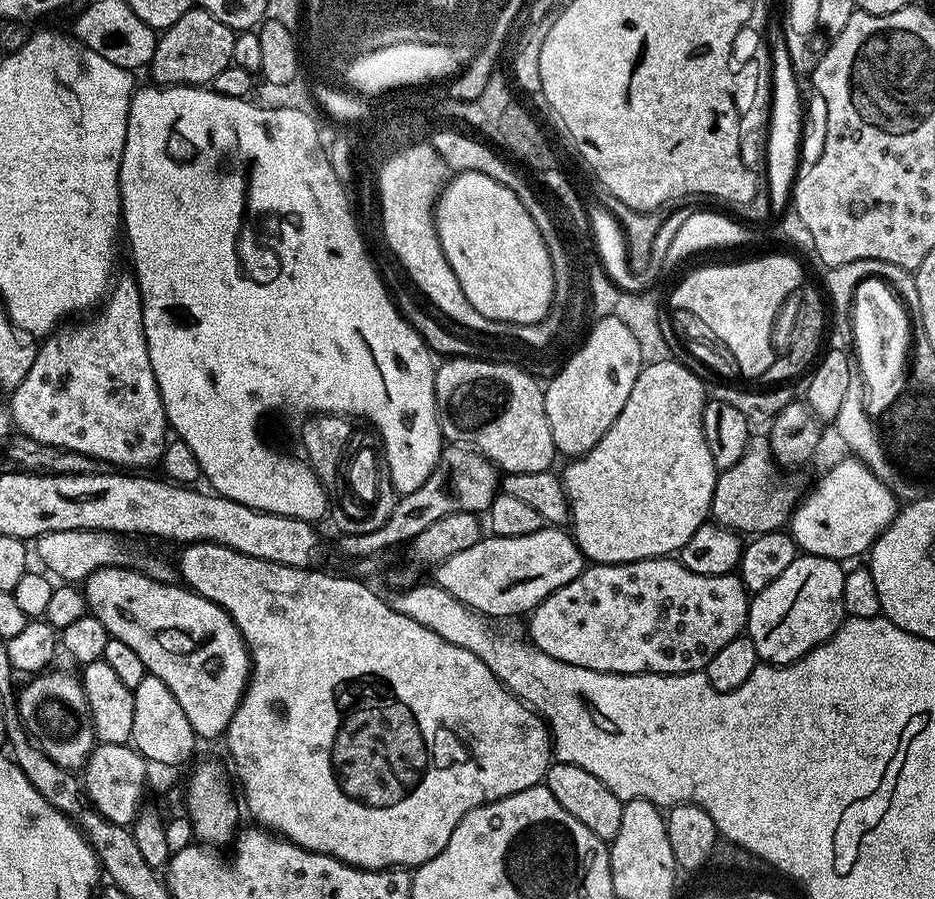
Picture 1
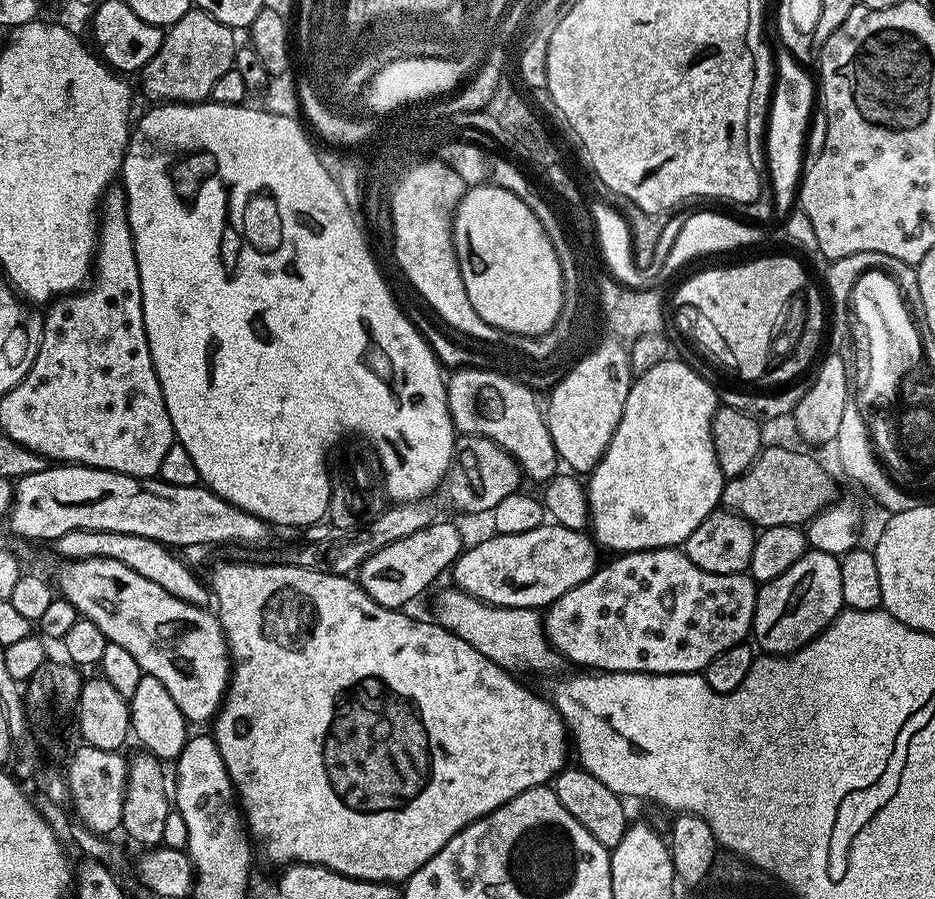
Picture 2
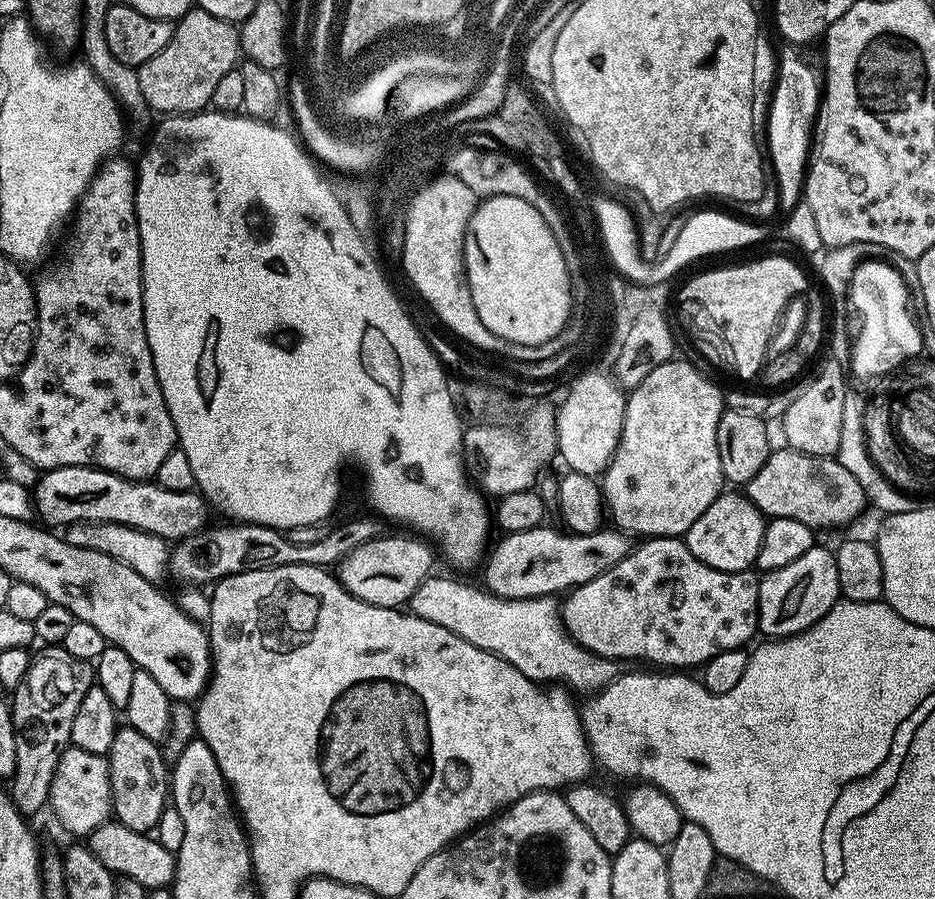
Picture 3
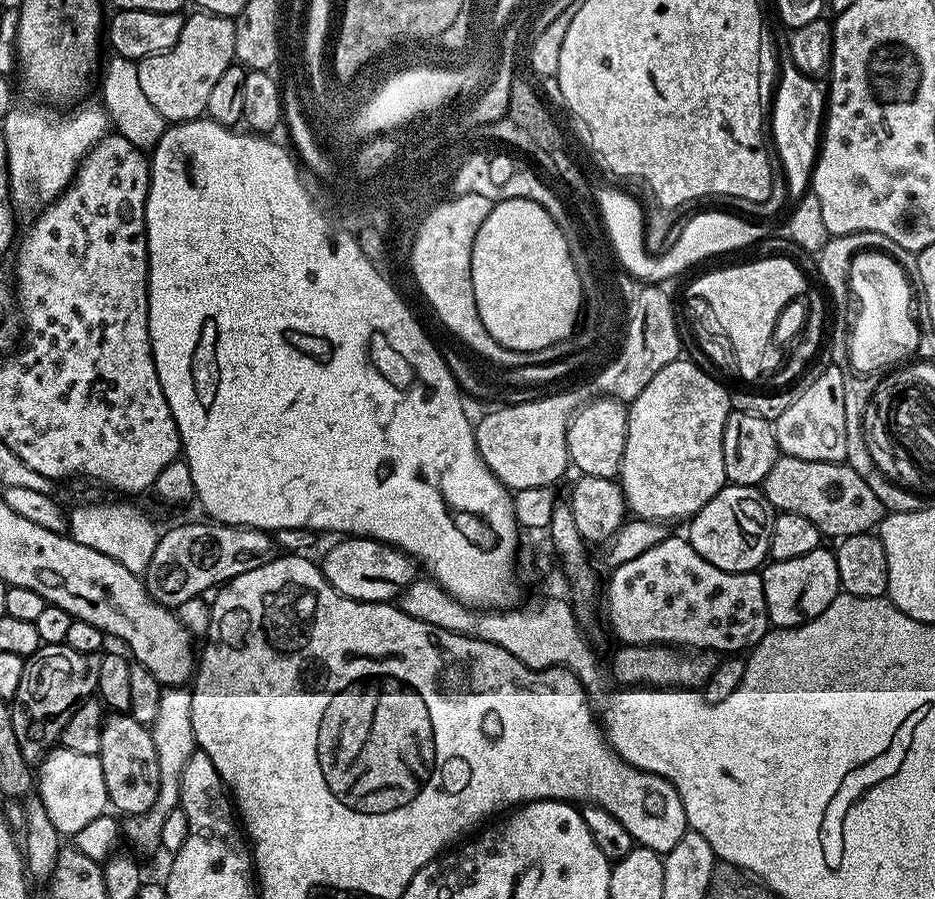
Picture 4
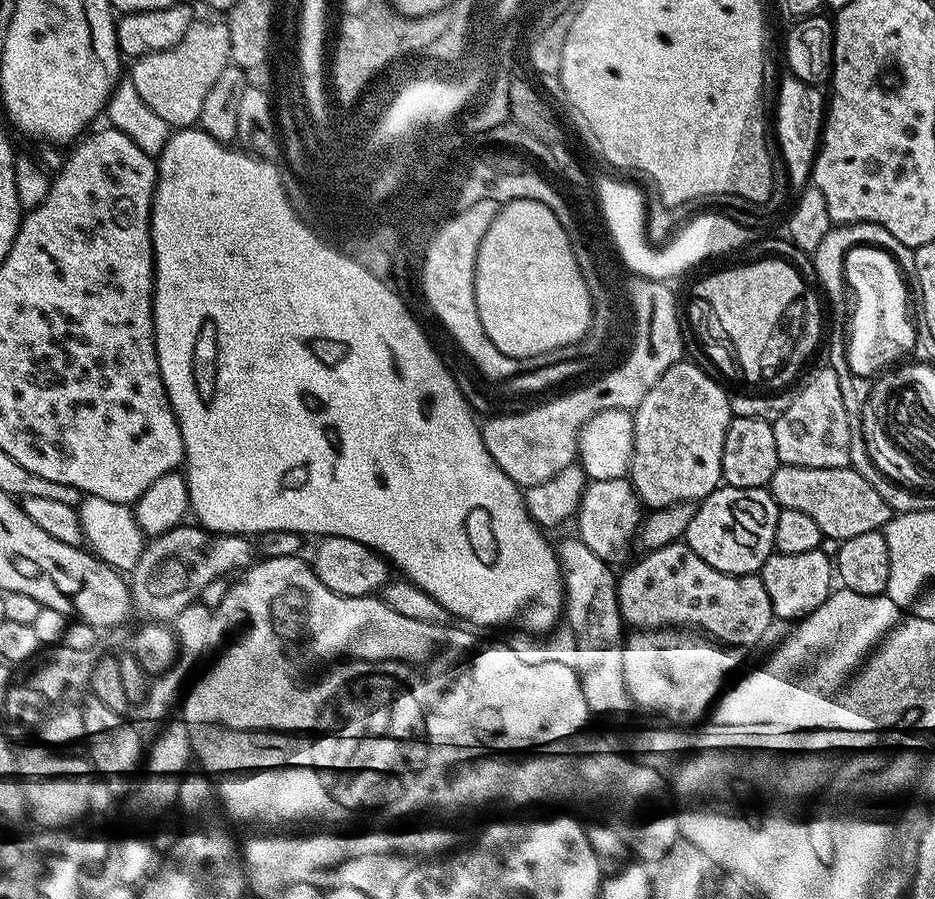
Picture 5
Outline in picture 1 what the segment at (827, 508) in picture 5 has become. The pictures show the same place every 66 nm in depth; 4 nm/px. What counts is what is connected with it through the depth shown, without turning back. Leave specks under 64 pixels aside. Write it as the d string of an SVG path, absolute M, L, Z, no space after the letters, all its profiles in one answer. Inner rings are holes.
M753 435L746 446L746 454L742 454L742 458L738 458L738 462L734 462L734 466L723 469L717 475L712 495L711 519L722 527L731 528L733 532L741 534L781 531L791 521L792 512L802 499L802 488L800 492L798 481L783 480L776 471L778 471L778 465L772 459L772 448L768 444L767 435Z

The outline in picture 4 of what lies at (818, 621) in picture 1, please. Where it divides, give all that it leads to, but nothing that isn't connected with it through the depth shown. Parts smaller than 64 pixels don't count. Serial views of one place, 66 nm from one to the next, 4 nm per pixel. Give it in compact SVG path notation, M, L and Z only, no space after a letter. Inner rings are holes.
M824 547L810 550L810 554L802 554L802 558L772 560L771 563L763 569L762 575L764 577L768 623L772 628L796 628L799 624L805 624L818 614L822 614L822 610L826 610L826 606L830 606L830 602L841 591L835 551Z

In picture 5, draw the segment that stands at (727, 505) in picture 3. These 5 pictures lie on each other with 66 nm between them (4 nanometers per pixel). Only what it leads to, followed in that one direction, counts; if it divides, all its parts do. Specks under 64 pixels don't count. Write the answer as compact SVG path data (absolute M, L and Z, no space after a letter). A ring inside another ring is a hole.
M721 486L696 504L694 518L690 518L690 526L686 530L684 540L702 558L702 562L710 562L714 570L722 570L731 576L750 576L759 573L766 558L774 551L774 526L778 526L778 514L781 507L767 487L763 488L729 488Z

